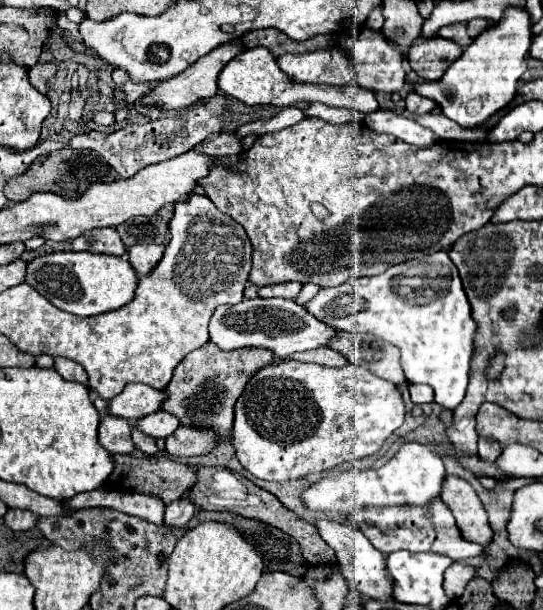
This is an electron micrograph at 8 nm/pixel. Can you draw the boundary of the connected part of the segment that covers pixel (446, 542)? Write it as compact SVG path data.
M441 498L431 500L425 506L389 506L369 507L369 520L361 522L361 532L371 540L371 544L383 554L391 554L395 550L411 550L411 552L433 552L447 554L449 558L469 558L467 556L467 540L457 530L456 521L447 505Z

